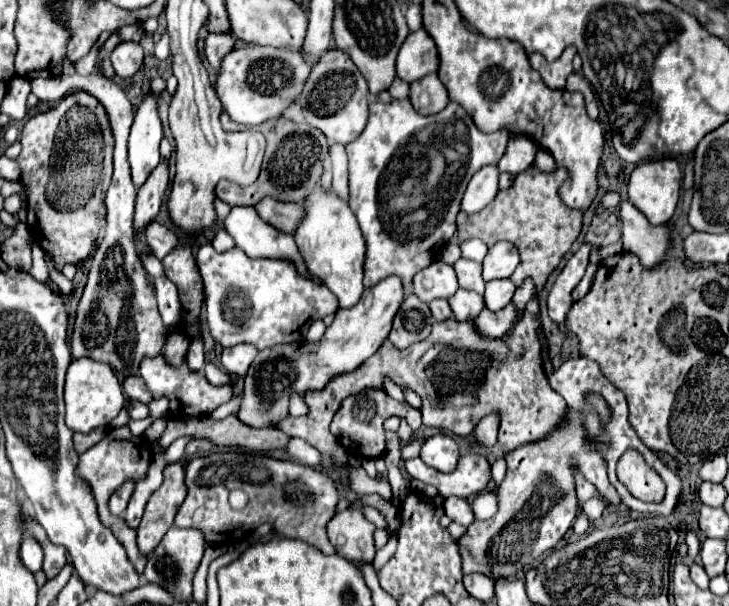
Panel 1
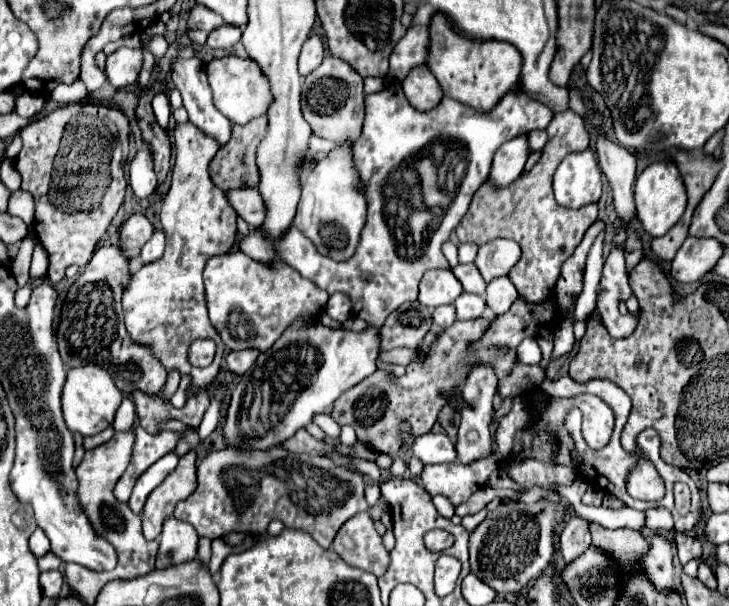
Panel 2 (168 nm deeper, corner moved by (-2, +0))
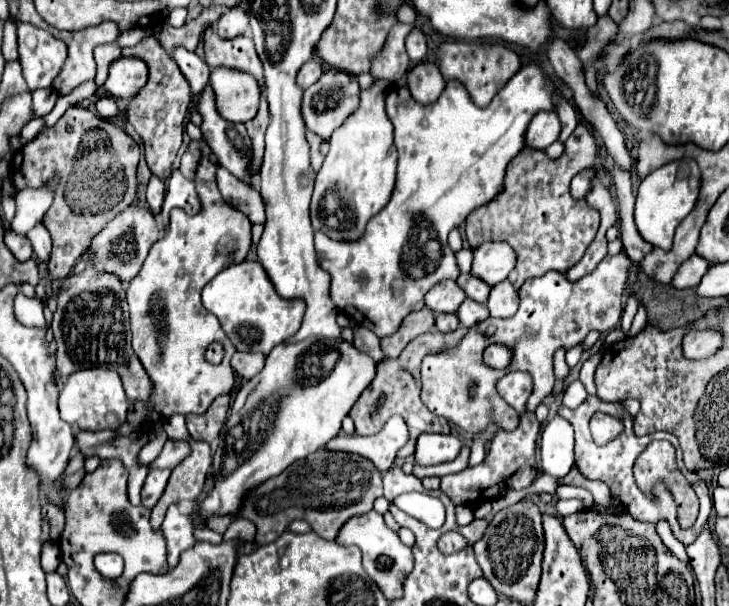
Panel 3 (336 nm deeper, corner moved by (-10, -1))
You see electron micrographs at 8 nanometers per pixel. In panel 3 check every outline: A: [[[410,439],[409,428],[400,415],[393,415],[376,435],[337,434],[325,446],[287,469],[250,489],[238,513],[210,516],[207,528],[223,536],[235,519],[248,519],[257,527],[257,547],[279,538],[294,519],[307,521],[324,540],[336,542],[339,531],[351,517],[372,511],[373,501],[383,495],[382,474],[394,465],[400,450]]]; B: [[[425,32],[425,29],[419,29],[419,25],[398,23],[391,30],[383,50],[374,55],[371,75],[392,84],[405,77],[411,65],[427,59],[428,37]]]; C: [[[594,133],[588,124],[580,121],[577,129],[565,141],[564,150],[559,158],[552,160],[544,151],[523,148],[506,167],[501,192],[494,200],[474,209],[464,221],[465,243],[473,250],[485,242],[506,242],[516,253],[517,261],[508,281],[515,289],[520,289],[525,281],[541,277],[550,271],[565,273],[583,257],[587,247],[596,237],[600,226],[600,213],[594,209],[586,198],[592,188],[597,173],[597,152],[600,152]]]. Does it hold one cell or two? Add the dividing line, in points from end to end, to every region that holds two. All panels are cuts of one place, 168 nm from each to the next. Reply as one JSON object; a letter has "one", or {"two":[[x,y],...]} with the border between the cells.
{"A":{"two":[[321,448],[358,453],[382,473]]},"B":{"two":[[414,26],[406,35],[403,43],[411,64]]},"C":{"two":[[596,165],[594,164],[579,170],[569,183],[569,193],[575,199],[585,200]]}}

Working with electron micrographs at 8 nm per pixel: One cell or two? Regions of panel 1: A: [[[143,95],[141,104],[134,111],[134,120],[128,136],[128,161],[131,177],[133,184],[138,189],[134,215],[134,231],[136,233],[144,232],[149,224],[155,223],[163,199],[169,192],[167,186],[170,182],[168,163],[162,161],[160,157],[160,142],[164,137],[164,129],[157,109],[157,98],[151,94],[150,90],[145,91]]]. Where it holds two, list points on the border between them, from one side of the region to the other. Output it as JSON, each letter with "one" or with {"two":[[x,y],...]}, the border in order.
{"A":{"two":[[161,160],[149,175],[138,189]]}}

